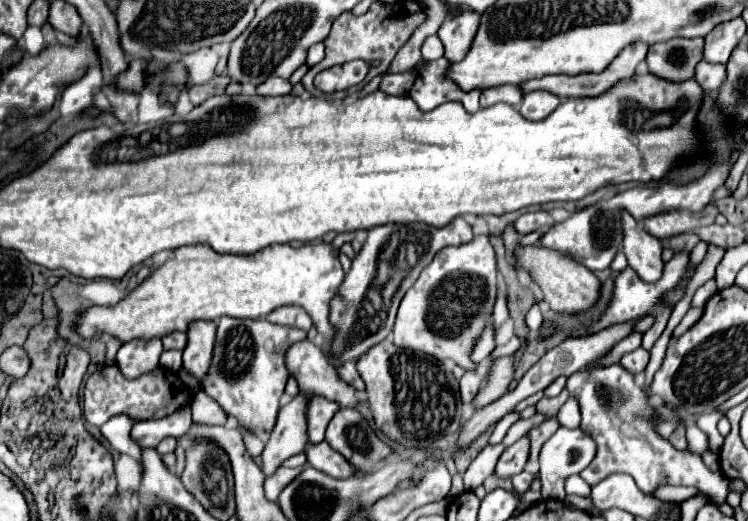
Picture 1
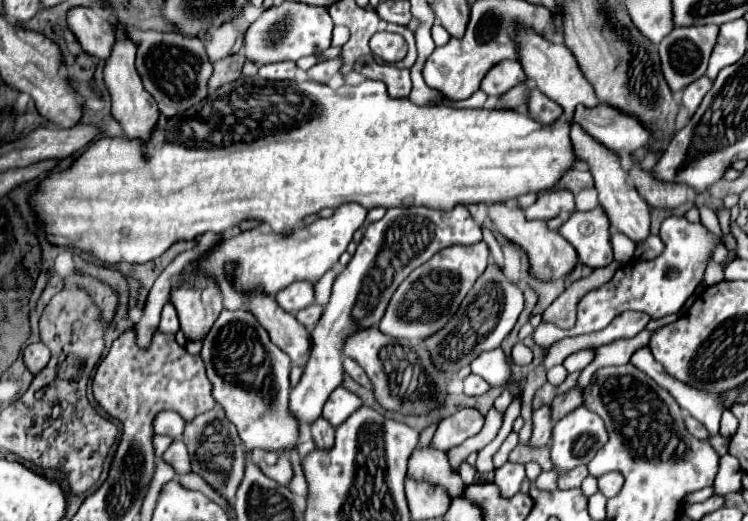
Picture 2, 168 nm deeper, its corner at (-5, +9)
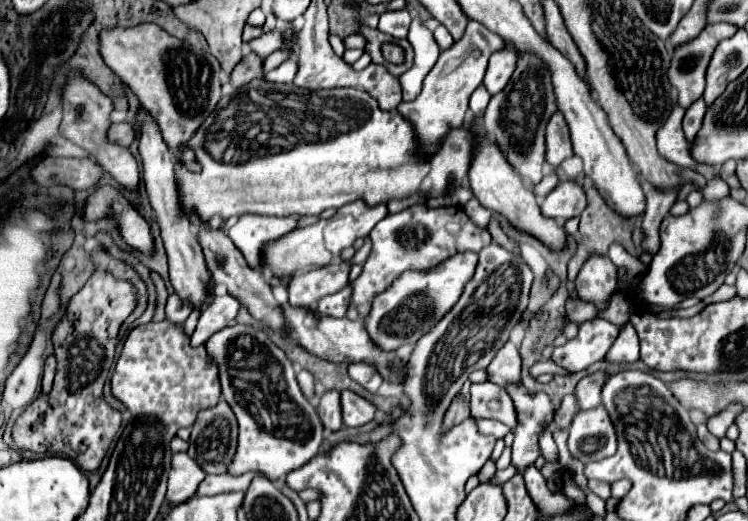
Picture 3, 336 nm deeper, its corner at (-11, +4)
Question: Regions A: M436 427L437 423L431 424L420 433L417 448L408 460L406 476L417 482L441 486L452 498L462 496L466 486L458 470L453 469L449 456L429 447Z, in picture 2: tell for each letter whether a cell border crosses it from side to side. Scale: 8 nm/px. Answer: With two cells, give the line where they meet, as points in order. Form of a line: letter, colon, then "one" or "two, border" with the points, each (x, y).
A: one

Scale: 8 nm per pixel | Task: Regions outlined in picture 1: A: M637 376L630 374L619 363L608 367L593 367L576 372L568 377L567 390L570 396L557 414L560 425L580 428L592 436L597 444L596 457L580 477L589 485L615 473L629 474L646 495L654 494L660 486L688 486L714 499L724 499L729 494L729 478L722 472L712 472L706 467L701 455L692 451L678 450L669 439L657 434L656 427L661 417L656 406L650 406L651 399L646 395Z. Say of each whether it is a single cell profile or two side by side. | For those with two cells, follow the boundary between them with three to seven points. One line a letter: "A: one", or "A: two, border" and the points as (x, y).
A: two, border (570, 396), (572, 395), (578, 402), (580, 412), (579, 427)

